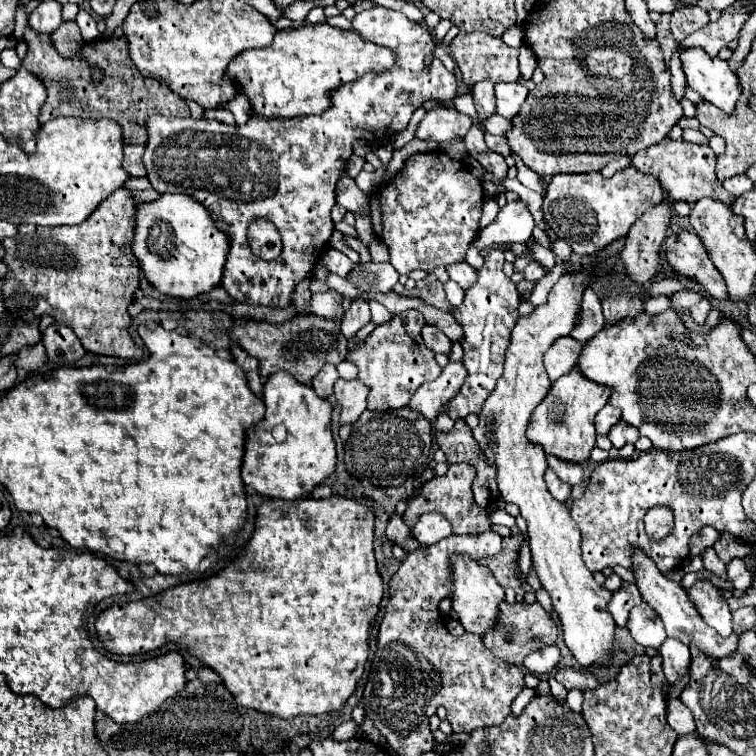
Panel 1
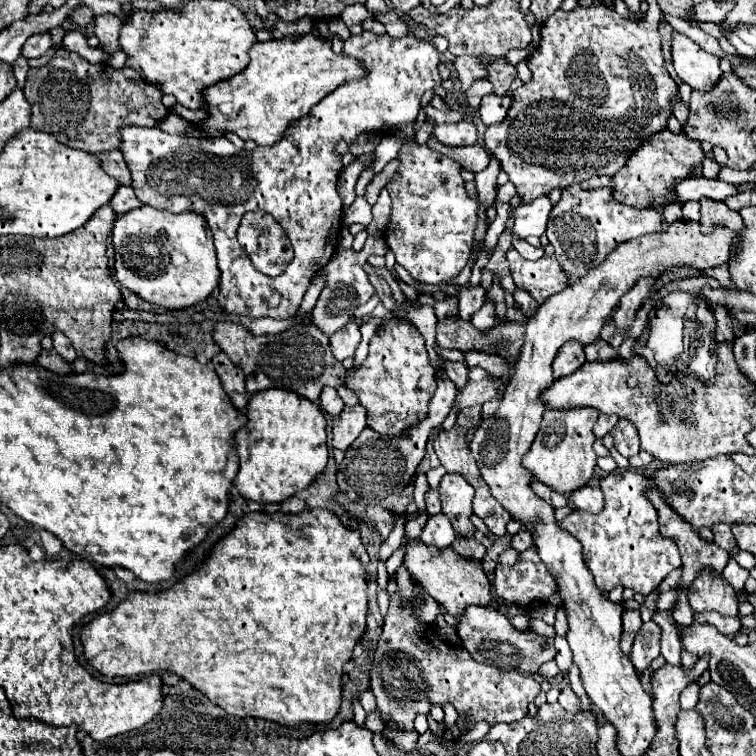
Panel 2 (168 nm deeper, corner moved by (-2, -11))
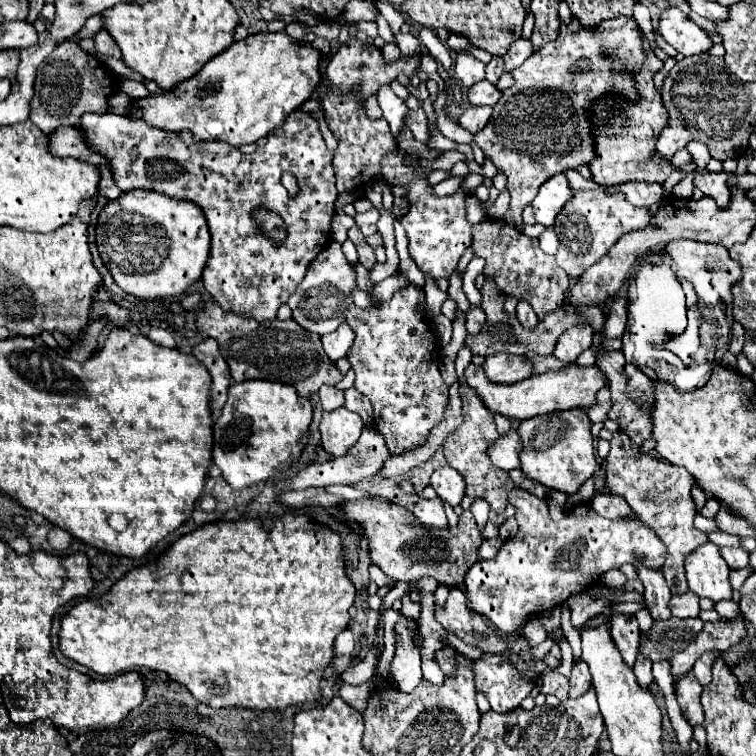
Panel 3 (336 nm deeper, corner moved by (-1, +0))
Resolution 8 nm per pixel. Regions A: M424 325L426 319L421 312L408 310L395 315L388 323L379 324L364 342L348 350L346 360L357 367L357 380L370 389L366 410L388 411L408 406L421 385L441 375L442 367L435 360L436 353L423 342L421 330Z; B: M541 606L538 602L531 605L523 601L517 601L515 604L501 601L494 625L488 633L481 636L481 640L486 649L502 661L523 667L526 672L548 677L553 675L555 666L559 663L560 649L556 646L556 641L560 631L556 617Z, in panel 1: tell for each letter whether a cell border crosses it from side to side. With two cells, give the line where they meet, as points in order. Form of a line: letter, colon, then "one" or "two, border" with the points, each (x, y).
A: one
B: two, border (555, 645), (546, 645), (534, 650), (523, 661), (523, 666)

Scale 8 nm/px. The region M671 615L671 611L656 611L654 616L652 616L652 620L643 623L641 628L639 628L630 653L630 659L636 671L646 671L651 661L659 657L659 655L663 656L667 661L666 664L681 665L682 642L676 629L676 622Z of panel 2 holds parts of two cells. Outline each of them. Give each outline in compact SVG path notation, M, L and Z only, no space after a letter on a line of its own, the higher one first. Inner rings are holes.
M656 611L652 619L660 627L660 655L667 661L666 664L681 665L682 642L671 615L671 611Z
M649 620L642 624L635 635L630 653L630 659L636 671L646 671L651 661L660 655L660 627Z

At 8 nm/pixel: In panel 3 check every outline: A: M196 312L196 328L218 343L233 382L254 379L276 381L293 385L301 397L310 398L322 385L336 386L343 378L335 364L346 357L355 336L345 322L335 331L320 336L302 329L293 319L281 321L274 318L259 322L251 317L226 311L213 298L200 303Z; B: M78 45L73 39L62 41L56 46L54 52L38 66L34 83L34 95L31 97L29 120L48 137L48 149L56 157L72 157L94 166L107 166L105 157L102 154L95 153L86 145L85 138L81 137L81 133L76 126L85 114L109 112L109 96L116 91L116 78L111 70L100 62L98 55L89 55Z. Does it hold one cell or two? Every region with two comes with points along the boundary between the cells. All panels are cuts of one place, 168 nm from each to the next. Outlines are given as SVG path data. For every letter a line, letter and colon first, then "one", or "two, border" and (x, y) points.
A: two, border (321, 336), (323, 351), (334, 364)
B: two, border (75, 127), (59, 127), (46, 135)

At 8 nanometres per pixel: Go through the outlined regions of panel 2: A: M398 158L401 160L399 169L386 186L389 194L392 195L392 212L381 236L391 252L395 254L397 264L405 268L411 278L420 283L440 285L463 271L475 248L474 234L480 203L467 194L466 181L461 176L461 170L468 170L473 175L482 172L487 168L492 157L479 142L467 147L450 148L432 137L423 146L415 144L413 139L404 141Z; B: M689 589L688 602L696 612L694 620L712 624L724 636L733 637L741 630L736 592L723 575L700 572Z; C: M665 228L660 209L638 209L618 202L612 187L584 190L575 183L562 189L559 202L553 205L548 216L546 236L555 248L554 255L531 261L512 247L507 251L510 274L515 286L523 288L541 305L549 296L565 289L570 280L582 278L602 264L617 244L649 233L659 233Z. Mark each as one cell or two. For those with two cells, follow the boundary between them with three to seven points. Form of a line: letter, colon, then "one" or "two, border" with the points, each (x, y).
A: two, border (425, 145), (454, 159), (462, 168)
B: two, border (696, 613), (716, 610), (726, 616), (737, 615)
C: two, border (554, 254), (560, 267), (569, 280)

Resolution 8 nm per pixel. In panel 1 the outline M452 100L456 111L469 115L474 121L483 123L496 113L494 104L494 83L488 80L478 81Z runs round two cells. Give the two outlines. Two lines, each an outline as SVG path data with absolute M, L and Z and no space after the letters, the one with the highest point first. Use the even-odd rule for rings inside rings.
M488 80L478 81L468 91L473 95L472 99L479 114L479 123L485 122L496 113L493 82Z
M468 90L464 91L465 94L459 93L454 99L452 100L453 107L456 111L460 113L464 113L464 115L469 115L471 119L473 118L474 121L479 122L478 112L474 105L473 95Z

